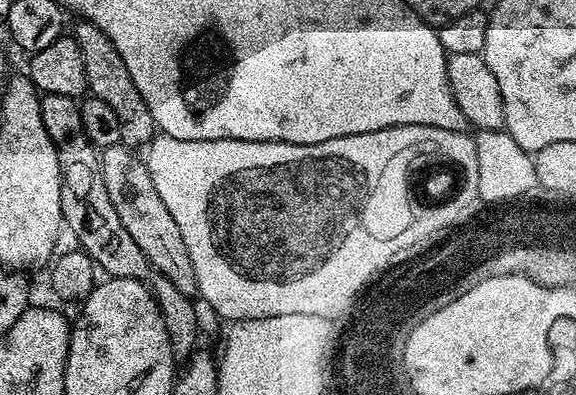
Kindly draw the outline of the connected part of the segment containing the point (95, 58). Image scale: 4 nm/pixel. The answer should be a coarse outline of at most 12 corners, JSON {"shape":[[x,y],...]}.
{"shape":[[92,23],[73,36],[87,91],[117,113],[119,142],[143,149],[157,134],[121,53]]}

